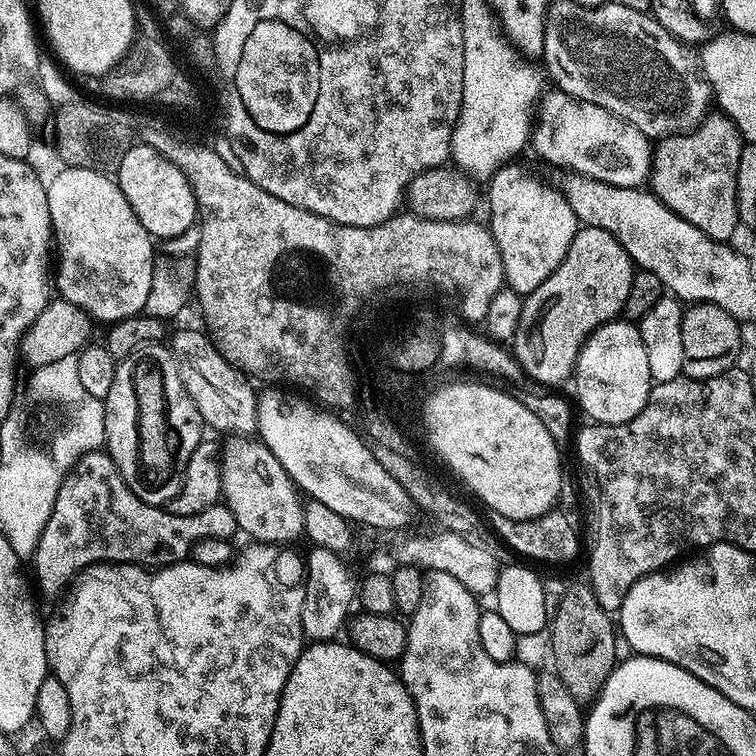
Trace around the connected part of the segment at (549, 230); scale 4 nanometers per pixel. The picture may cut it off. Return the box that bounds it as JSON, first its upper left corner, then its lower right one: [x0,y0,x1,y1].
[486,162,578,294]

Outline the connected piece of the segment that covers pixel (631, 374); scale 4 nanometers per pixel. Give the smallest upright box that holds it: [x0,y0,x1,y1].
[574,318,654,424]

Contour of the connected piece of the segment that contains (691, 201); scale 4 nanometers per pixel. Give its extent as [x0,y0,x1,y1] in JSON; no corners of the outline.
[651,114,745,242]

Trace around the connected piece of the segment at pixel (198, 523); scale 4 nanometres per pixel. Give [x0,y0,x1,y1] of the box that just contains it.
[30,451,238,596]

